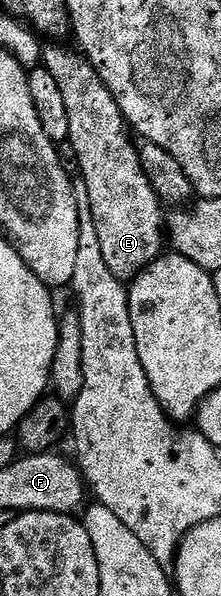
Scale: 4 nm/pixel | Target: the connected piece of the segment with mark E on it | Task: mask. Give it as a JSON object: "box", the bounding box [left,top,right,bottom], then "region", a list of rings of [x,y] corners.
{"box":[42,44,166,280],"region":[[[68,44],[45,45],[42,50],[42,66],[54,76],[54,81],[62,92],[62,101],[66,103],[66,117],[70,120],[67,145],[72,146],[76,153],[76,162],[80,165],[78,178],[86,184],[86,196],[90,196],[90,212],[94,216],[94,225],[98,228],[102,256],[116,278],[131,280],[165,253],[166,210],[150,180],[146,180],[146,172],[142,172],[142,160],[136,151],[136,142],[110,88],[106,88],[98,72],[79,49],[64,45]]]}

